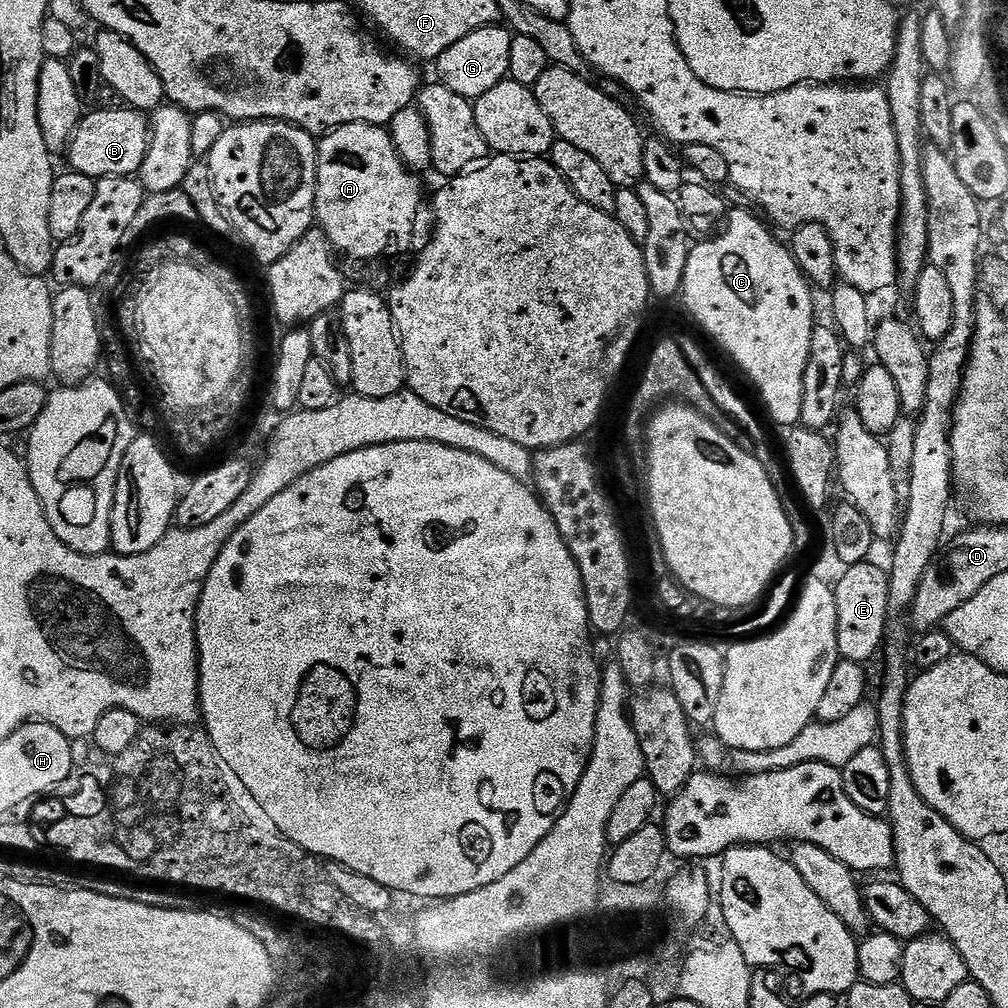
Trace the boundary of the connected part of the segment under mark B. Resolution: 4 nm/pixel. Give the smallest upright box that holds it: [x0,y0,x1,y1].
[66,106,150,180]

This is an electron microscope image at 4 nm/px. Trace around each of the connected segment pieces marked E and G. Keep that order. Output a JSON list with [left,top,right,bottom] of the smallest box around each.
[[834,563,890,665],[434,26,513,101]]

